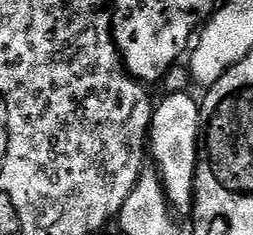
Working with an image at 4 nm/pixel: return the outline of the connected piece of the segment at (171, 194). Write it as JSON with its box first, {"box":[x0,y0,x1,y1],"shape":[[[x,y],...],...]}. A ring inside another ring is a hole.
{"box":[148,91,200,214],"shape":[[[170,91],[166,98],[154,106],[154,117],[150,121],[148,151],[155,161],[156,172],[166,188],[166,197],[175,214],[189,214],[194,208],[194,176],[198,166],[198,124],[200,105],[186,91]]]}

